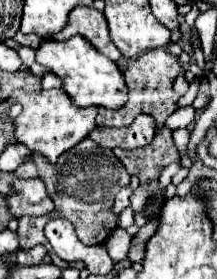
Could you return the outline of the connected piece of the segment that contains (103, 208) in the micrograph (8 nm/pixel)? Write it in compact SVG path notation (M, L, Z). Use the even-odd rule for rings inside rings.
M84 138L80 144L76 144L72 150L64 152L56 164L48 162L44 156L36 154L34 164L38 168L38 178L46 184L48 196L56 204L54 212L34 218L34 216L22 216L20 226L18 226L18 242L22 250L30 250L36 244L46 246L48 254L52 256L52 262L58 260L54 254L50 242L44 236L44 226L52 218L66 218L74 224L76 234L82 244L94 246L94 244L104 244L114 228L118 226L118 216L112 212L116 192L124 186L130 184L130 174L126 172L124 164L114 156L112 150L106 150L98 146L92 138Z

